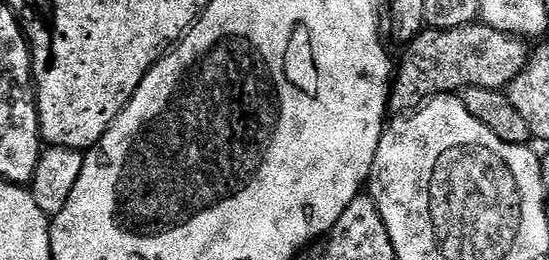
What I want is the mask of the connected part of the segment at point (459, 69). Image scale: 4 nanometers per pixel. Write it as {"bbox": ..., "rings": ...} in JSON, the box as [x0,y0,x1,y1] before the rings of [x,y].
{"bbox":[389,24,529,112],"rings":[[[486,24],[452,30],[424,28],[404,50],[391,84],[389,106],[395,112],[414,112],[438,94],[455,94],[469,88],[503,90],[525,68],[529,57],[524,39]]]}

